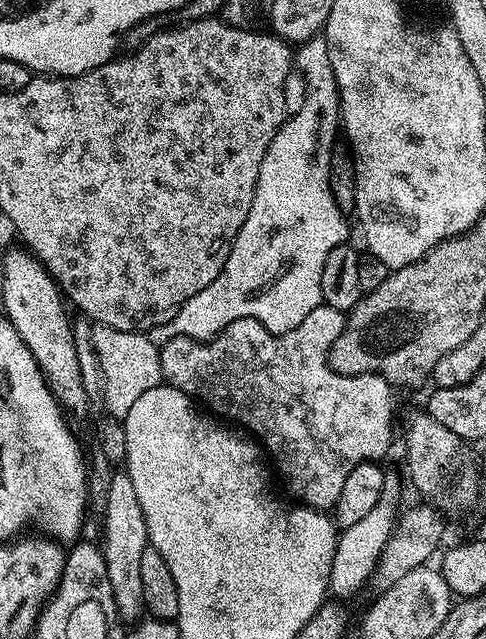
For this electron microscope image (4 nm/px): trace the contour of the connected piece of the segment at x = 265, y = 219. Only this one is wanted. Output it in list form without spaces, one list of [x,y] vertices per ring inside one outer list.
[[[323,36],[299,43],[294,54],[294,66],[304,77],[304,99],[293,118],[292,115],[285,117],[280,131],[274,140],[270,140],[270,148],[266,148],[266,156],[262,156],[250,216],[246,216],[246,224],[242,224],[222,272],[213,282],[206,284],[198,296],[190,296],[190,300],[182,303],[167,319],[169,322],[165,326],[157,328],[154,333],[157,343],[163,344],[172,338],[195,338],[197,342],[206,342],[243,318],[258,320],[271,334],[285,334],[298,328],[298,324],[302,324],[302,320],[323,303],[322,268],[326,256],[349,241],[349,219],[340,211],[330,192],[330,164],[341,125],[340,93]]]

